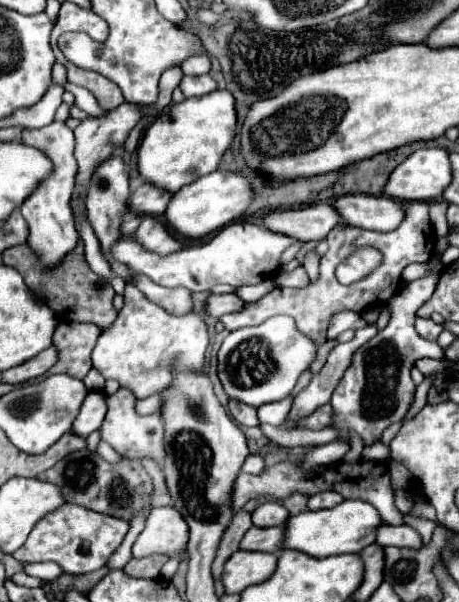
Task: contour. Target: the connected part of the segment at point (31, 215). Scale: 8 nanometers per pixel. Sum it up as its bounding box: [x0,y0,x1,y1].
[21,120,79,268]

